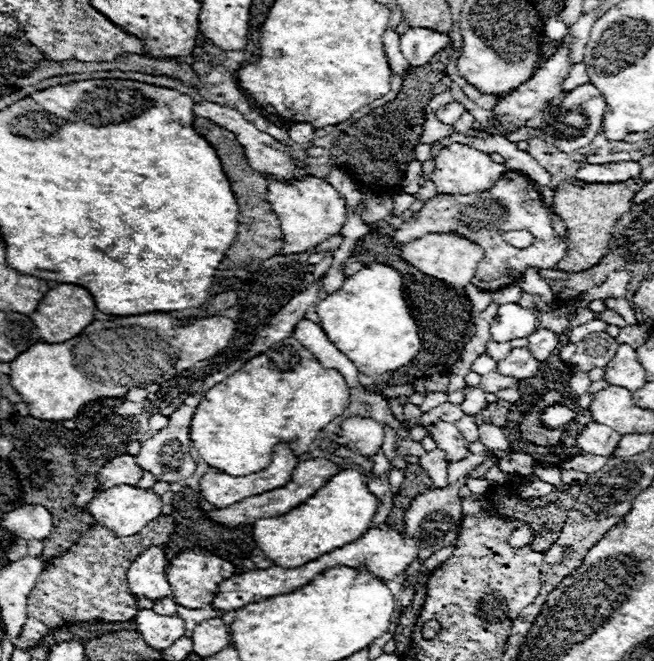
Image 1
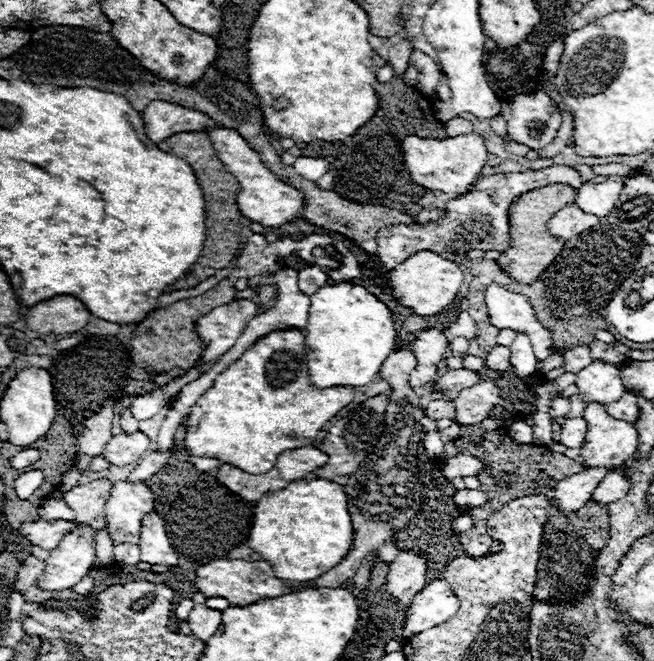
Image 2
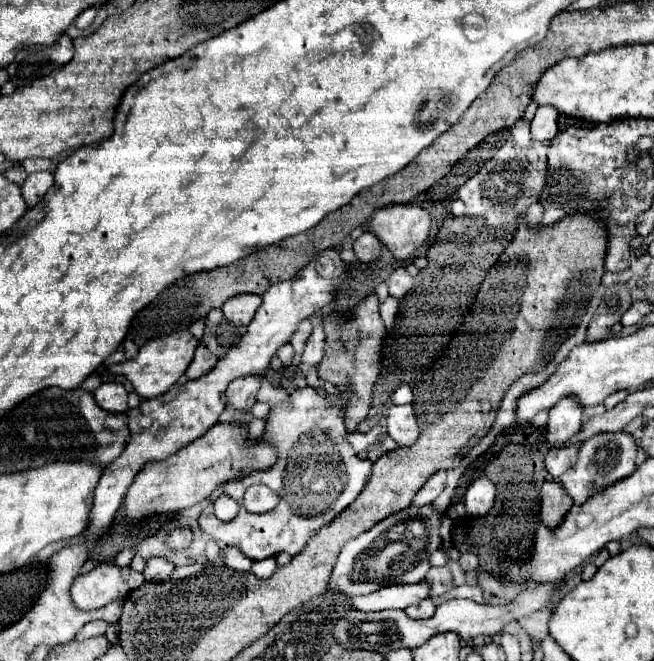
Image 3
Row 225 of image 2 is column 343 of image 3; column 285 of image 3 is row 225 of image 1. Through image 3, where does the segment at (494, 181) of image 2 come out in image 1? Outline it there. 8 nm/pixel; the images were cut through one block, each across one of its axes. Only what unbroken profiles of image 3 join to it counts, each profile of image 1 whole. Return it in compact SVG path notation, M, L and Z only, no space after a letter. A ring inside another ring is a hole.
M510 170L486 192L476 192L474 196L434 196L420 212L412 214L412 218L404 222L392 238L398 244L406 244L430 232L458 232L474 240L484 250L484 258L476 270L476 280L486 282L480 284L482 290L510 286L524 274L526 268L554 268L566 256L566 236L556 238L540 192L524 174ZM506 230L528 230L534 238L532 246L514 248L506 244L502 240L502 232Z

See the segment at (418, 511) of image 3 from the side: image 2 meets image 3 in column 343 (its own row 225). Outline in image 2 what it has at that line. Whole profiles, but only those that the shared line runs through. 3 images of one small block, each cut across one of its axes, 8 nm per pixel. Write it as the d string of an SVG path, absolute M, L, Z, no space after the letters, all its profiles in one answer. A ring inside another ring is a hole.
M576 204L572 206L566 206L562 208L550 222L548 222L548 228L554 236L558 238L564 238L564 240L570 240L574 238L576 234L592 228L594 224L598 224L600 218L594 216L594 214L586 214L582 212Z

